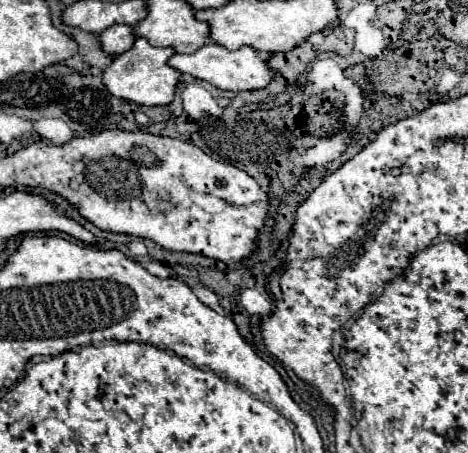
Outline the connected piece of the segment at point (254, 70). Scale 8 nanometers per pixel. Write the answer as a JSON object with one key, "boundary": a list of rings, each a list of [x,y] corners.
{"boundary":[[[207,43],[203,49],[199,49],[199,53],[191,53],[191,55],[175,53],[169,59],[169,65],[179,69],[181,73],[189,73],[189,75],[193,75],[197,79],[209,81],[217,89],[235,91],[235,93],[237,91],[259,91],[259,89],[265,89],[275,77],[275,71],[267,65],[267,61],[261,59],[253,47],[247,47],[247,45],[243,45],[237,51],[229,51],[223,45]]]}

